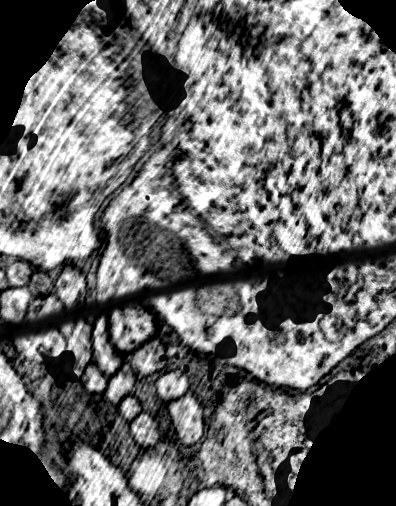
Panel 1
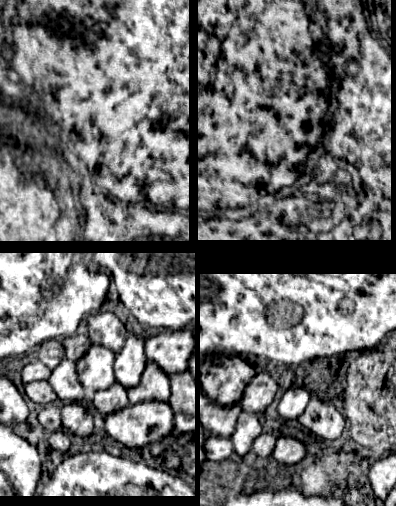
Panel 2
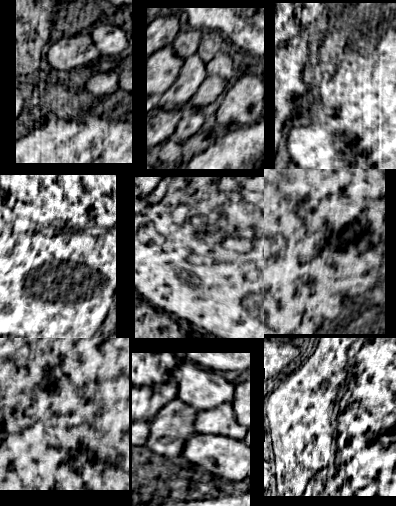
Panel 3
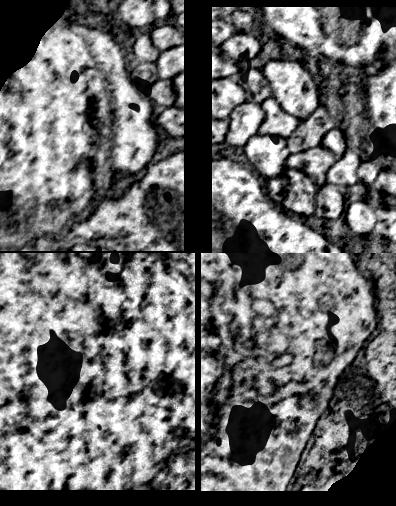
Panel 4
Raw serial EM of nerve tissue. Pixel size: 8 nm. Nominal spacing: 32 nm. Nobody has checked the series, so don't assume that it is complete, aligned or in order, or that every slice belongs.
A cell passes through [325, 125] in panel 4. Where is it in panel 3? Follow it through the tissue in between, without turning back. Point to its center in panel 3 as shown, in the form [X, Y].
[173, 424]

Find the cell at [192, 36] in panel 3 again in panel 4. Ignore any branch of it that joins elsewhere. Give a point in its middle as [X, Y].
[163, 93]

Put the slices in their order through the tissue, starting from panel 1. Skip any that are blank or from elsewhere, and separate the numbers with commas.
1, 2, 3, 4

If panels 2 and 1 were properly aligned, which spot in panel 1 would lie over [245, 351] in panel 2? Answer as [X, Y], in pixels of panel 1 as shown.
[159, 310]

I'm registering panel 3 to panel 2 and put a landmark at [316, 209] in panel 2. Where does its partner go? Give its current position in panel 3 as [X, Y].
[209, 219]

